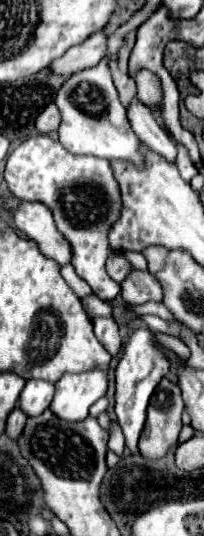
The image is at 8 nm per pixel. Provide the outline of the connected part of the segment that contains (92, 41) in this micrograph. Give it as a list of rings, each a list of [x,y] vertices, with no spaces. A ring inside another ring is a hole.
[[[99,30],[91,34],[85,42],[69,48],[65,56],[59,56],[57,60],[53,60],[53,64],[49,64],[49,70],[53,74],[67,78],[75,72],[91,68],[105,56],[105,44],[107,44],[107,36],[103,34],[103,30]]]

